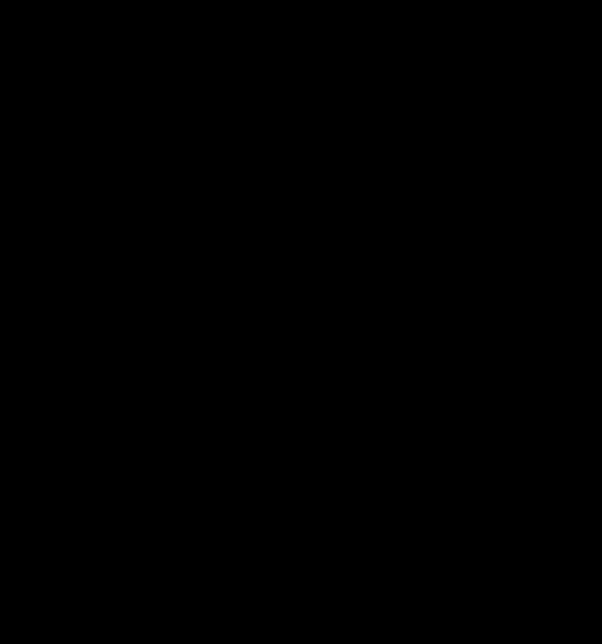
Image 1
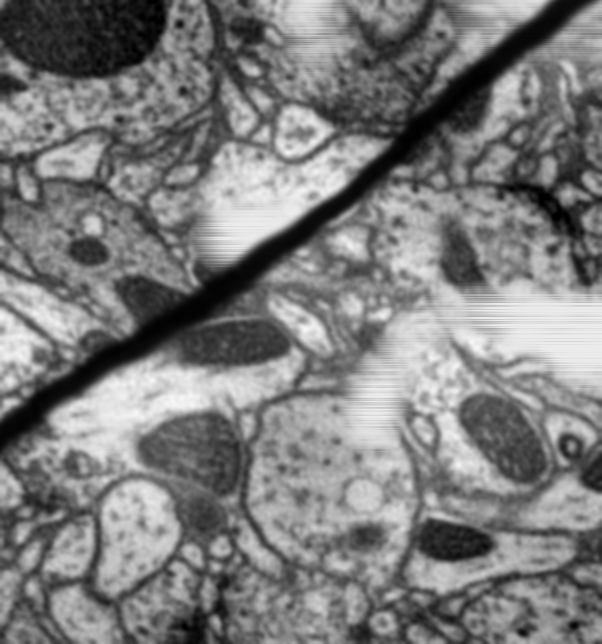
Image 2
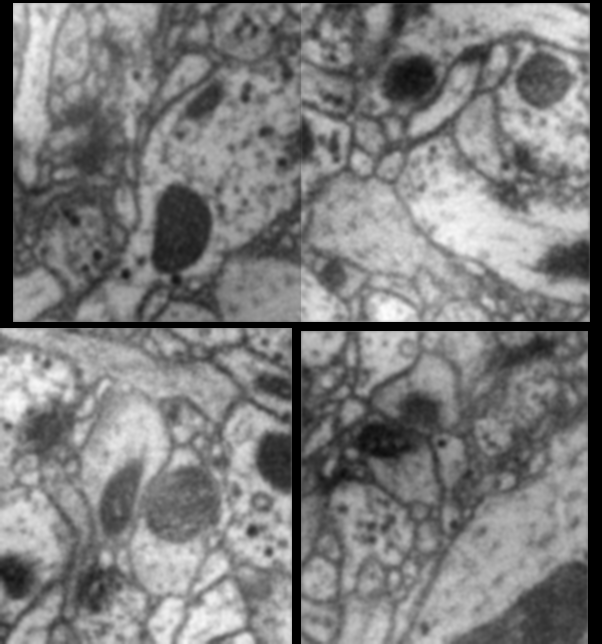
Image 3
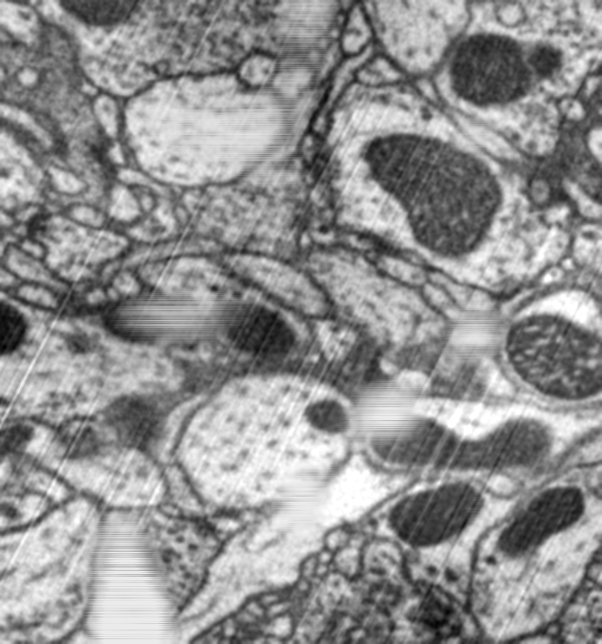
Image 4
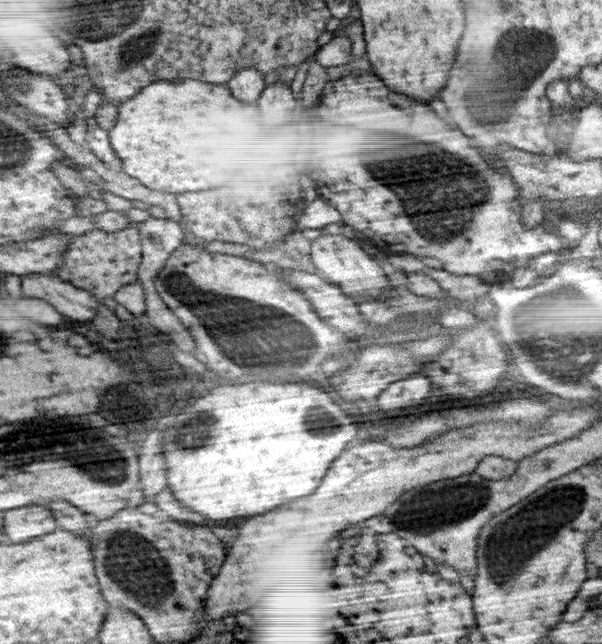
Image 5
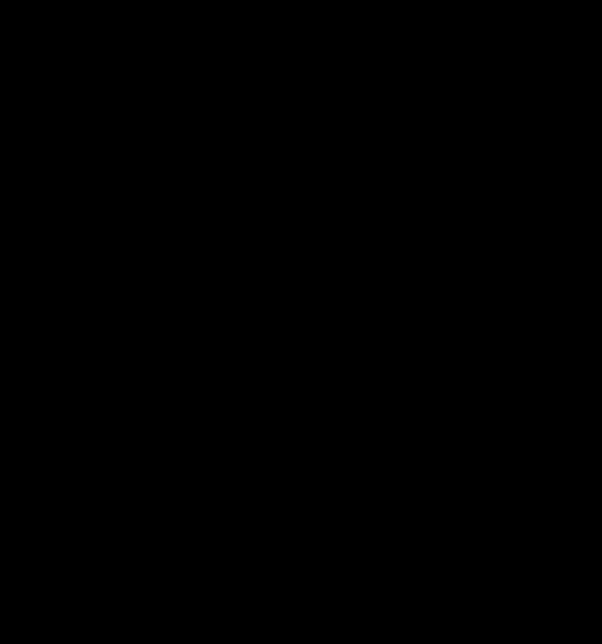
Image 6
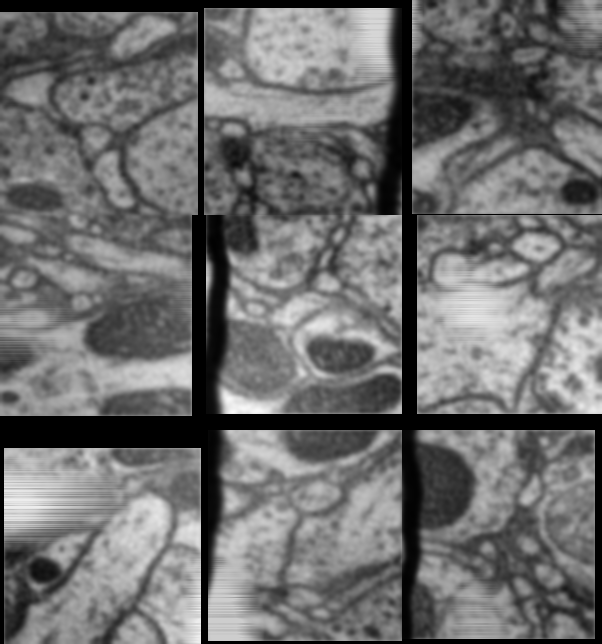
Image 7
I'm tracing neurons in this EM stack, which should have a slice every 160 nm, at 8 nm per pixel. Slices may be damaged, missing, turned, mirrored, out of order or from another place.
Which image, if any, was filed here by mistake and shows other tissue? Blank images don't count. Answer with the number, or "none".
3

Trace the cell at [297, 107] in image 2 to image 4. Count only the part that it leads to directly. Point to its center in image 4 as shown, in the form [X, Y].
[290, 83]

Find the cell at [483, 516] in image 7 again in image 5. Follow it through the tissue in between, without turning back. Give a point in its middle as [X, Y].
[542, 25]

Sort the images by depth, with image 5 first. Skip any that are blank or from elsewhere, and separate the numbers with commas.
5, 4, 7, 2

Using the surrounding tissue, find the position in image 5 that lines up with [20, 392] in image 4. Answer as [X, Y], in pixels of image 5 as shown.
[24, 401]

